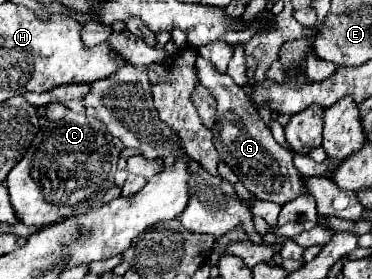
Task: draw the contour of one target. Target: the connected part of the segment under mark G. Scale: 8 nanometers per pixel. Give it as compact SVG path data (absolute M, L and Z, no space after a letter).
M197 55L197 73L201 79L201 85L205 85L217 99L217 119L213 123L213 143L219 153L219 159L227 163L239 181L255 193L263 201L273 201L279 205L285 205L299 195L307 195L307 187L303 183L303 175L293 165L293 155L289 149L281 147L273 135L271 129L263 123L261 115L249 101L247 93L233 83L233 79L225 73L221 75L215 71L213 65L209 65L201 55Z

